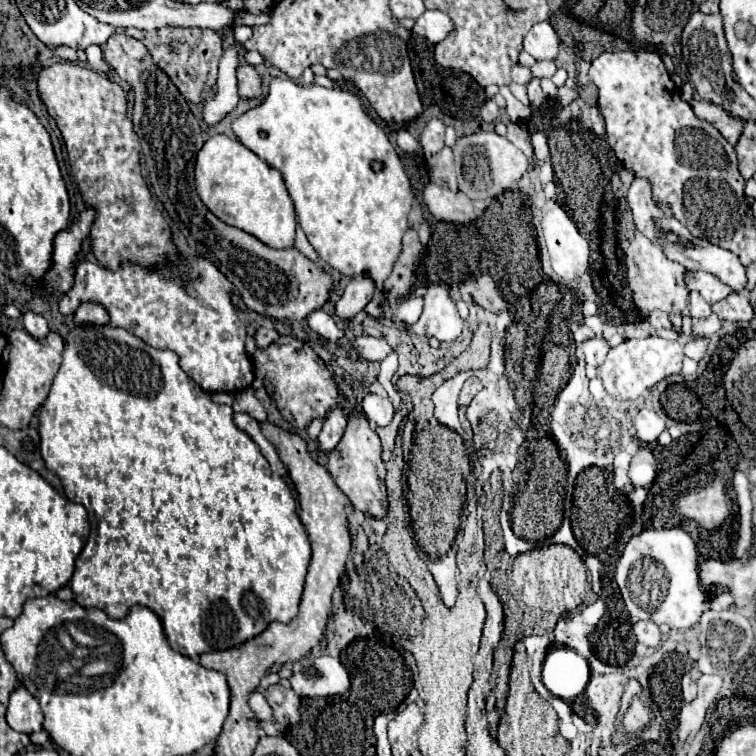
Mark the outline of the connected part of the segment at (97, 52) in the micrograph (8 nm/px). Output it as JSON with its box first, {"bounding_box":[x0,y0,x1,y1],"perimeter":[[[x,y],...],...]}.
{"bounding_box":[86,46,110,74],"perimeter":[[[90,46],[90,48],[86,50],[86,54],[88,54],[88,62],[90,62],[90,66],[92,66],[96,72],[104,72],[104,74],[110,72],[110,66],[104,64],[102,50],[100,50],[98,46]]]}

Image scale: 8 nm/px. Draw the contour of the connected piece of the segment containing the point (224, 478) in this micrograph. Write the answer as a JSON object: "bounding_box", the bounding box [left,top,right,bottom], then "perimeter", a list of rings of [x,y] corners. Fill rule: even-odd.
{"bounding_box":[38,326,310,658],"perimeter":[[[72,326],[64,342],[64,360],[52,382],[50,394],[40,408],[38,430],[42,438],[40,452],[46,468],[60,478],[66,498],[80,502],[88,510],[88,522],[92,526],[86,546],[76,558],[70,580],[74,600],[84,608],[100,608],[114,620],[126,618],[130,608],[136,604],[146,606],[160,616],[170,646],[190,658],[196,658],[204,652],[240,646],[262,634],[270,622],[288,624],[298,614],[304,578],[310,564],[308,534],[296,514],[296,502],[290,494],[290,488],[278,474],[272,474],[254,440],[236,428],[232,422],[232,408],[226,404],[214,404],[210,394],[200,390],[200,386],[196,386],[196,382],[192,382],[192,378],[180,368],[178,356],[174,352],[156,350],[126,330],[112,326]]]}

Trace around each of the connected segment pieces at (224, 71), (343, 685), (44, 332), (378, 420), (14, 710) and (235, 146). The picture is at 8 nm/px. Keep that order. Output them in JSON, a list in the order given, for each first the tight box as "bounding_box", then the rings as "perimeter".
[{"bounding_box":[204,44,242,126],"perimeter":[[[234,44],[224,50],[220,60],[220,74],[218,74],[218,92],[216,96],[204,104],[204,122],[208,126],[214,126],[220,122],[230,110],[238,104],[238,86],[236,86],[236,66],[238,56],[242,54],[242,46]]]},{"bounding_box":[290,654,350,698],"perimeter":[[[320,654],[294,662],[294,676],[290,678],[290,684],[298,696],[318,698],[344,694],[350,686],[350,678],[340,660]]]},{"bounding_box":[22,312,50,340],"perimeter":[[[26,312],[24,318],[22,318],[22,322],[24,322],[24,330],[26,330],[28,334],[32,334],[34,338],[38,338],[38,340],[44,340],[44,338],[48,336],[48,332],[50,332],[48,322],[46,322],[40,314]]]},{"bounding_box":[362,394,394,426],"perimeter":[[[366,394],[362,400],[362,410],[370,424],[374,426],[388,426],[394,416],[394,406],[390,398],[378,394]]]},{"bounding_box":[6,688,42,734],"perimeter":[[[16,688],[10,694],[10,704],[8,704],[8,714],[6,720],[10,728],[22,734],[32,734],[42,730],[42,710],[36,702],[36,698],[26,690],[26,688]]]},{"bounding_box":[196,134,296,248],"perimeter":[[[226,134],[206,140],[196,156],[196,192],[204,206],[222,222],[256,236],[272,248],[294,246],[296,214],[280,172],[264,164],[238,140]]]}]

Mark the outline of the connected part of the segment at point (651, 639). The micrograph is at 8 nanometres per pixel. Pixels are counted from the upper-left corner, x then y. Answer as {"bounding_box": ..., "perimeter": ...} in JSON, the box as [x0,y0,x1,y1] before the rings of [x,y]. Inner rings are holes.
{"bounding_box":[634,620,660,646],"perimeter":[[[640,620],[634,624],[634,634],[638,642],[646,646],[658,646],[660,644],[660,630],[652,620]]]}

